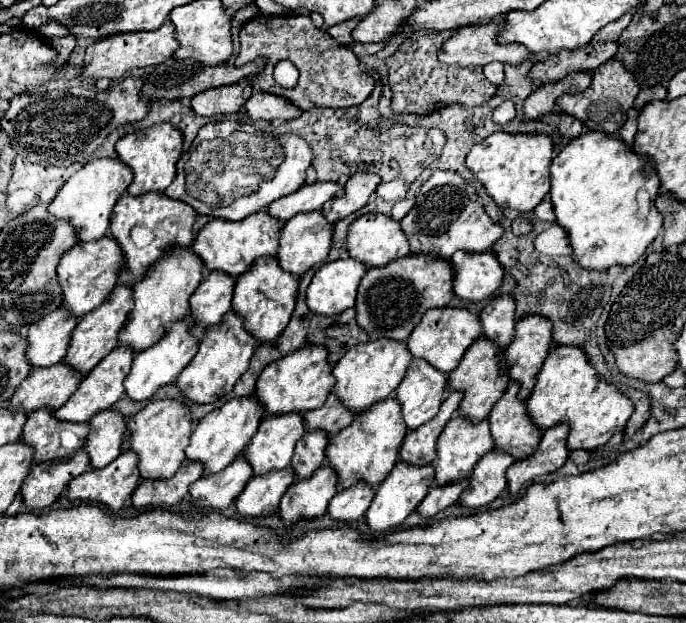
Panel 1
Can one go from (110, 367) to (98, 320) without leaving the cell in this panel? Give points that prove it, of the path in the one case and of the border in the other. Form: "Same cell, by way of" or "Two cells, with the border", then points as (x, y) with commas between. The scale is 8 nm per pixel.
Two cells, with the border (84, 377), (88, 375), (89, 372), (92, 372), (93, 368), (96, 368), (97, 364), (100, 364), (101, 360), (104, 360), (119, 345)

